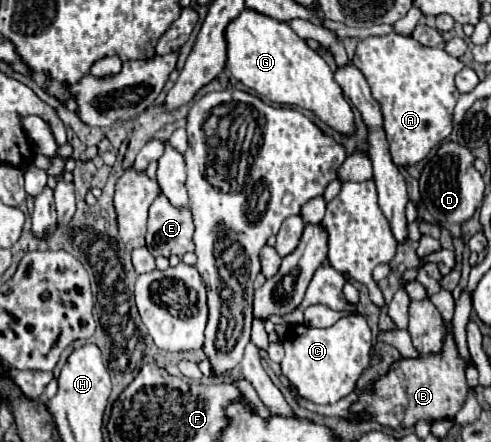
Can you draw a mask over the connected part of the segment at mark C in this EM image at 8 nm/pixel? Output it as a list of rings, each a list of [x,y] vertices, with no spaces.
[[[360,314],[342,316],[330,328],[290,326],[284,338],[284,350],[286,356],[280,362],[282,374],[292,382],[298,394],[314,404],[334,404],[356,388],[360,374],[370,366],[372,332]]]

